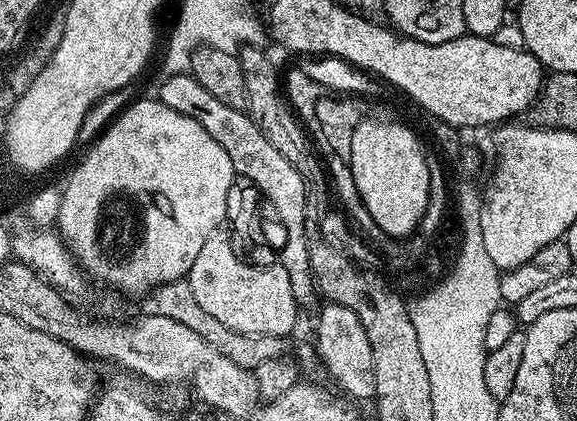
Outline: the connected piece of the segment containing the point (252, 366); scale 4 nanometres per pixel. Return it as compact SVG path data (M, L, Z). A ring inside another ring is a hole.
M188 278L176 279L170 283L163 284L162 287L156 288L152 292L152 299L152 310L156 314L169 317L181 325L186 325L187 329L194 330L195 333L199 334L199 337L202 337L209 345L214 346L223 357L230 358L240 368L247 368L253 371L271 357L282 354L283 347L281 347L281 343L283 341L280 336L235 333L233 329L220 324L215 317L204 312L199 306L199 300L196 299L194 291L191 289Z

